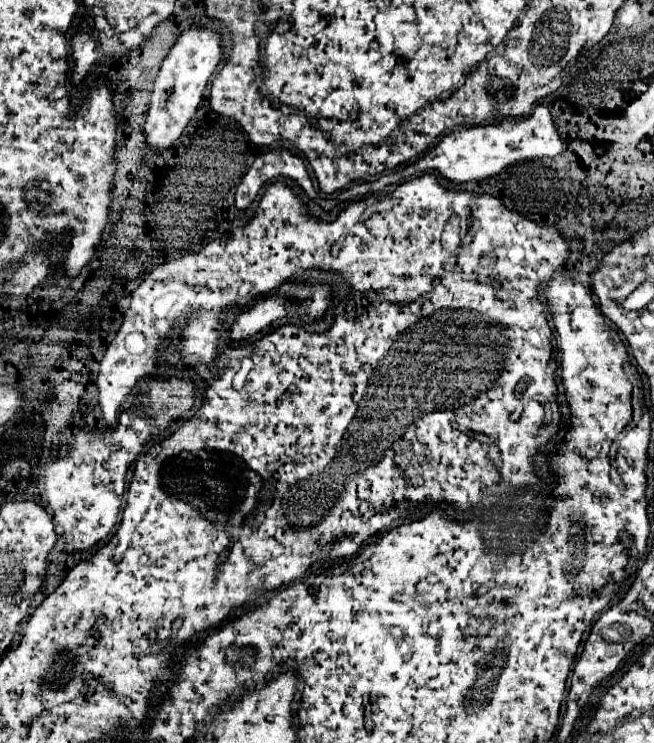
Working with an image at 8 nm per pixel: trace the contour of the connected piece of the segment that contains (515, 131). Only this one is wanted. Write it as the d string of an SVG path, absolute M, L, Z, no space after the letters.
M538 105L534 113L526 119L506 119L498 125L472 127L448 133L432 151L418 159L420 171L438 171L444 179L452 183L480 181L500 173L514 161L534 159L534 157L556 157L562 151L562 141L558 139L556 125L548 107Z

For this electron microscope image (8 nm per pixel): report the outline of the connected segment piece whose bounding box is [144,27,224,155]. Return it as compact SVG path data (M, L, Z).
M192 27L178 37L176 45L164 59L153 85L150 109L146 113L146 123L144 123L148 155L162 155L182 135L184 127L188 125L188 121L192 119L202 101L202 93L208 85L210 75L218 67L222 53L224 51L220 37L208 29Z

